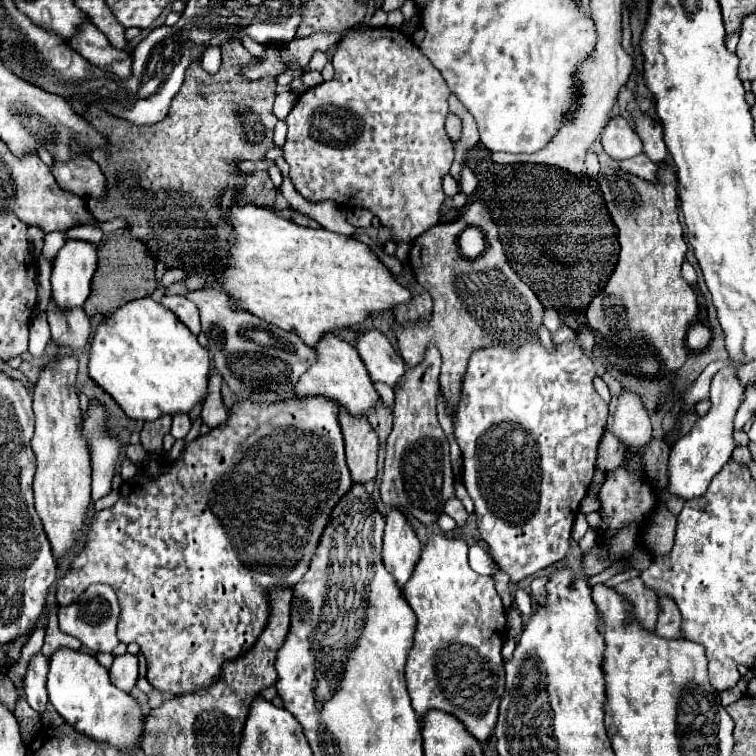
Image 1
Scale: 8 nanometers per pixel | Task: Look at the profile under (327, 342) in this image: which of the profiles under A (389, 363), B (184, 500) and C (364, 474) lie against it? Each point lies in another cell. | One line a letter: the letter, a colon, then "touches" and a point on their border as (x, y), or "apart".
A: touches (364, 364)
B: touches (320, 396)
C: touches (351, 414)

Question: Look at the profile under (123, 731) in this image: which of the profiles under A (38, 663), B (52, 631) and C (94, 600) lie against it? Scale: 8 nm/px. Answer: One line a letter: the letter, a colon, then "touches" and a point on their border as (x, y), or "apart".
A: touches (46, 680)
B: touches (66, 647)
C: touches (88, 651)

